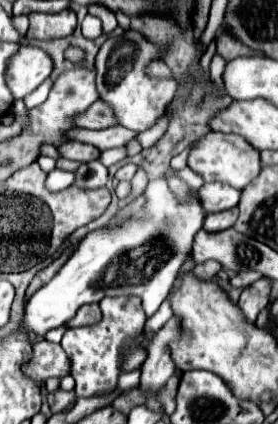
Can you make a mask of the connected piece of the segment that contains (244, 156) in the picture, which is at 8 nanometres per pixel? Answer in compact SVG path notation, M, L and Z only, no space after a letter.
M208 133L204 135L196 147L190 153L188 165L204 177L204 181L218 181L226 183L234 189L244 189L254 177L258 177L262 165L260 165L260 153L244 141L240 135L224 135L224 133Z

